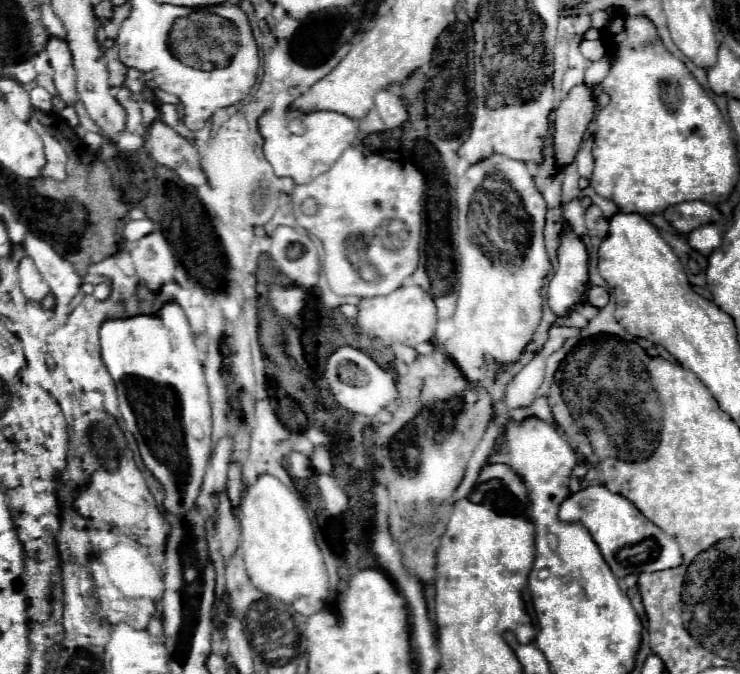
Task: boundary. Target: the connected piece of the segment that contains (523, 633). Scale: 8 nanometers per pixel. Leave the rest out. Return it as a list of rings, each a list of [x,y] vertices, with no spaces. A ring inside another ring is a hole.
[[[530,618],[530,624],[522,624],[522,626],[518,626],[518,630],[516,630],[516,634],[514,634],[517,641],[521,644],[527,644],[533,641],[535,636],[535,630],[532,625],[532,620]]]

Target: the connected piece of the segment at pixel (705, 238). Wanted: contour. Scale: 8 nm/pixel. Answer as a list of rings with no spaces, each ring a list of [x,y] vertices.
[[[704,224],[700,228],[696,228],[690,236],[688,236],[688,244],[702,252],[704,256],[710,256],[712,250],[718,250],[722,242],[722,228],[720,224]]]

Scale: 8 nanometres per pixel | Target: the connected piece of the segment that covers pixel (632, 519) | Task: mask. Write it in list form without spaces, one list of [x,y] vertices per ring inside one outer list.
[[[586,486],[578,492],[568,494],[558,506],[558,518],[562,522],[578,522],[590,530],[616,578],[668,570],[682,564],[682,554],[676,546],[676,540],[668,538],[658,526],[648,522],[624,496],[612,494],[604,486]]]

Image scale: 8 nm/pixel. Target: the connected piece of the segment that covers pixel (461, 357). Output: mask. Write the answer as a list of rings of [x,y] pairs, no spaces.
[[[498,154],[472,164],[456,184],[458,202],[458,256],[460,256],[460,288],[454,312],[454,334],[444,340],[442,350],[456,362],[462,374],[484,388],[488,372],[512,366],[520,360],[542,318],[540,288],[544,276],[550,272],[550,262],[542,242],[542,228],[546,218],[546,202],[536,190],[528,168],[520,160],[510,160]]]

